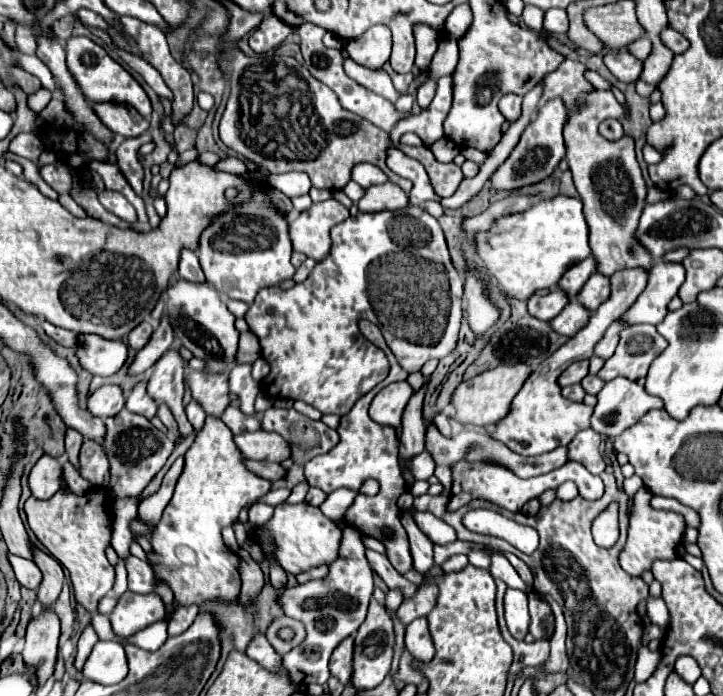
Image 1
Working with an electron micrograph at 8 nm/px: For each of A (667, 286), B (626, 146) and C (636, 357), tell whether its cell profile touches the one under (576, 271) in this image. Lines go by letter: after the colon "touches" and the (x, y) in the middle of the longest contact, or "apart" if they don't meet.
A: apart
B: touches (595, 261)
C: apart

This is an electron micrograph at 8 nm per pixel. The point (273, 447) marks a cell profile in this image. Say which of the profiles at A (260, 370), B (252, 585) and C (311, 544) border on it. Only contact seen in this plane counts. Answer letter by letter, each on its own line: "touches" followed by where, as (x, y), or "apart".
A: apart
B: apart
C: apart

